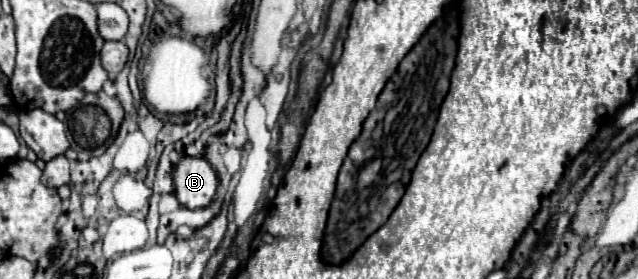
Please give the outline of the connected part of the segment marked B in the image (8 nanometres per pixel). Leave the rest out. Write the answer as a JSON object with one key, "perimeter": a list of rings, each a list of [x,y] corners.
{"perimeter":[[[184,156],[176,164],[172,178],[174,178],[176,198],[184,208],[190,210],[208,206],[218,188],[218,176],[204,158]]]}

